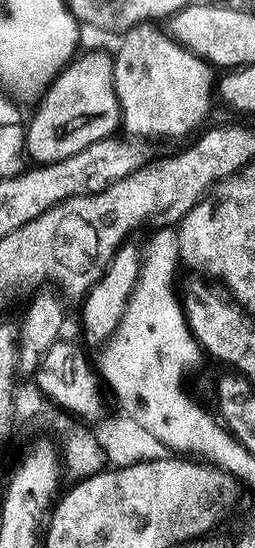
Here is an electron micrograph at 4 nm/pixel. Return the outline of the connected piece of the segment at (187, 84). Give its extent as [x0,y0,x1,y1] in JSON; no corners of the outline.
[114,22,214,142]

